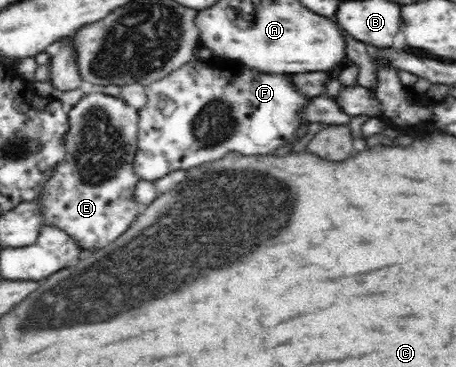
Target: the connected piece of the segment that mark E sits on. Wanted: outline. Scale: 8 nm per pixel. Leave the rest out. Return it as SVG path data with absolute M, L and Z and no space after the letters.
M101 91L89 92L89 94L81 96L81 99L72 106L71 110L69 110L66 115L68 127L62 136L64 153L53 163L48 175L41 183L40 189L34 196L33 201L36 204L36 211L37 215L39 215L40 224L63 231L64 234L72 240L72 244L81 252L81 254L79 254L81 257L85 252L106 248L109 244L112 244L114 240L117 240L123 233L129 231L134 225L135 220L138 220L141 212L146 207L139 203L139 200L137 200L137 193L135 193L135 190L137 190L137 184L142 179L139 177L137 167L135 167L135 156L137 156L137 152L139 152L139 111L136 108L133 108L130 104L127 104L127 101L121 98L121 96L111 96L111 94L105 94Z

